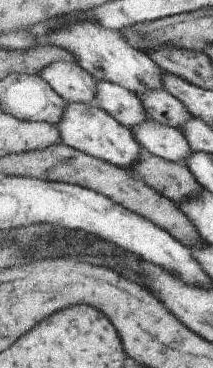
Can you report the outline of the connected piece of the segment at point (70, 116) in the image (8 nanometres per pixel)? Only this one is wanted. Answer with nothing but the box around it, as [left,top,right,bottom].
[56,102,143,170]

